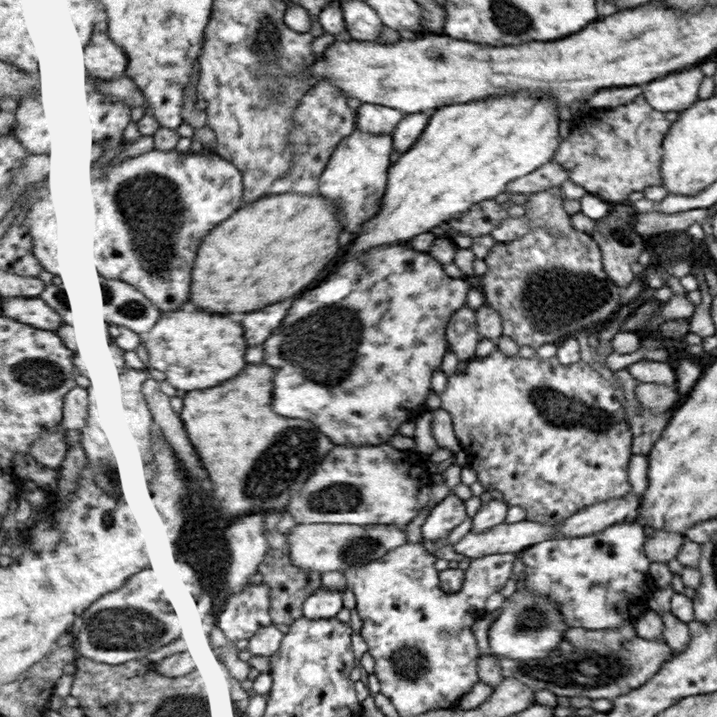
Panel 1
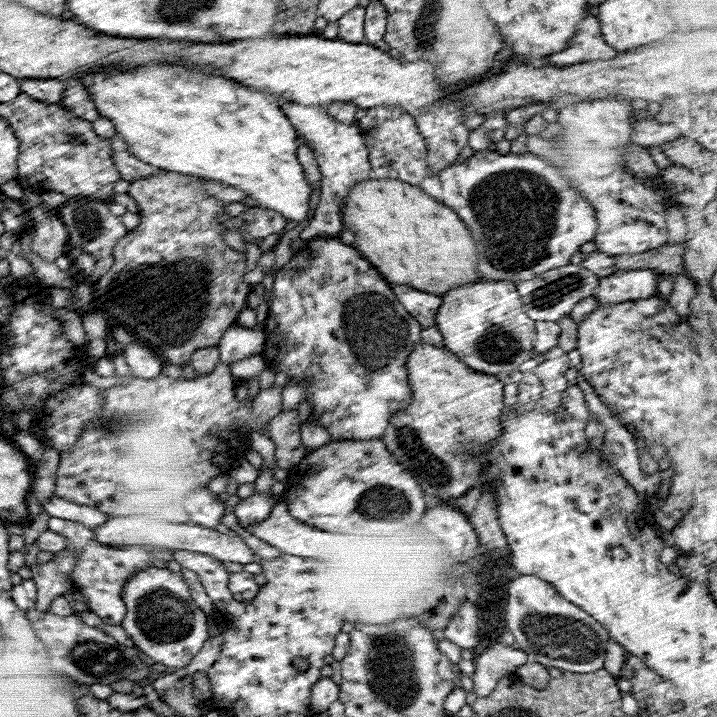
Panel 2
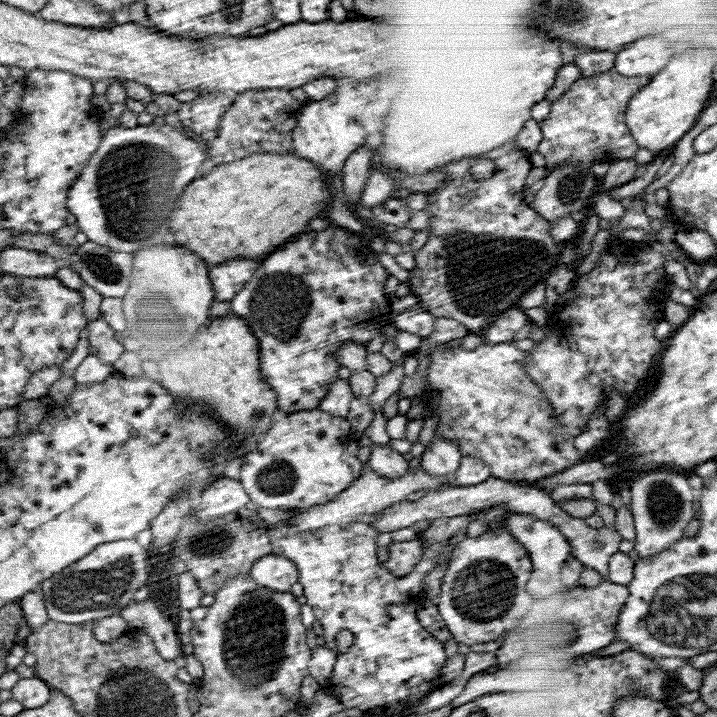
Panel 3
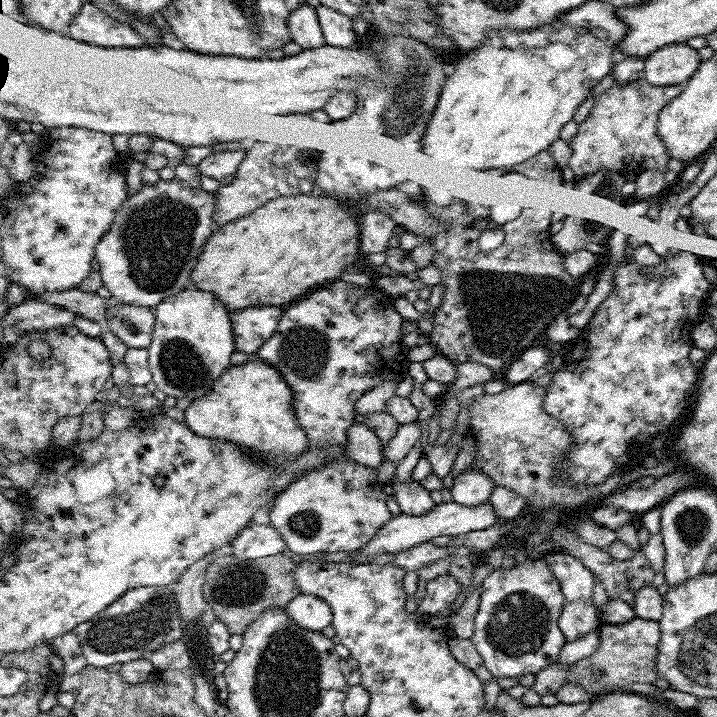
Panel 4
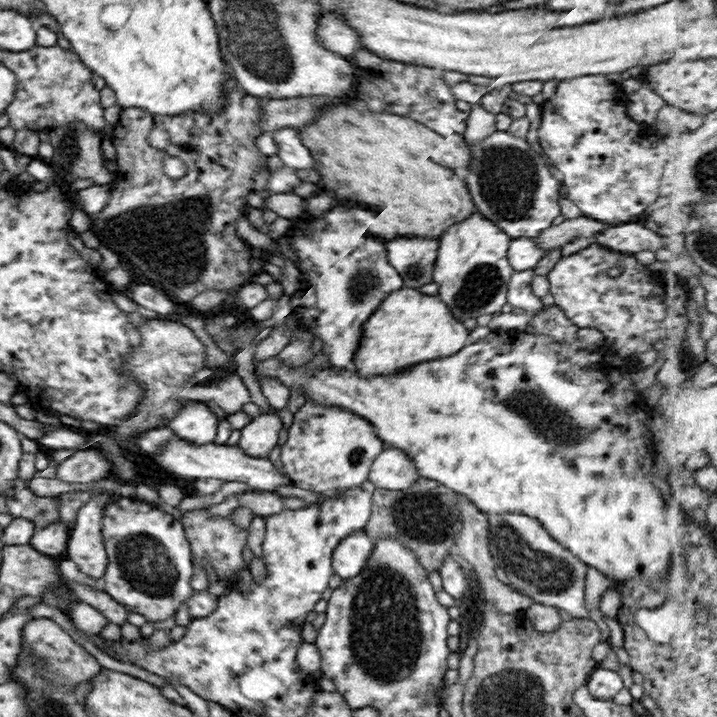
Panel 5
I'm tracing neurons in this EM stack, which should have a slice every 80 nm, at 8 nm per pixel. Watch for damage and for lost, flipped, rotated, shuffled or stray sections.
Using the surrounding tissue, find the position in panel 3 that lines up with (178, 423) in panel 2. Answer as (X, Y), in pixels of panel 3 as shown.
(465, 383)

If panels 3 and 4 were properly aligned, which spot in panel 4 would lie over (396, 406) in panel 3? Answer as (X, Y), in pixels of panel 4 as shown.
(424, 450)

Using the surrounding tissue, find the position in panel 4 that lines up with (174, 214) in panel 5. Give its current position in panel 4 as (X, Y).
(494, 285)

